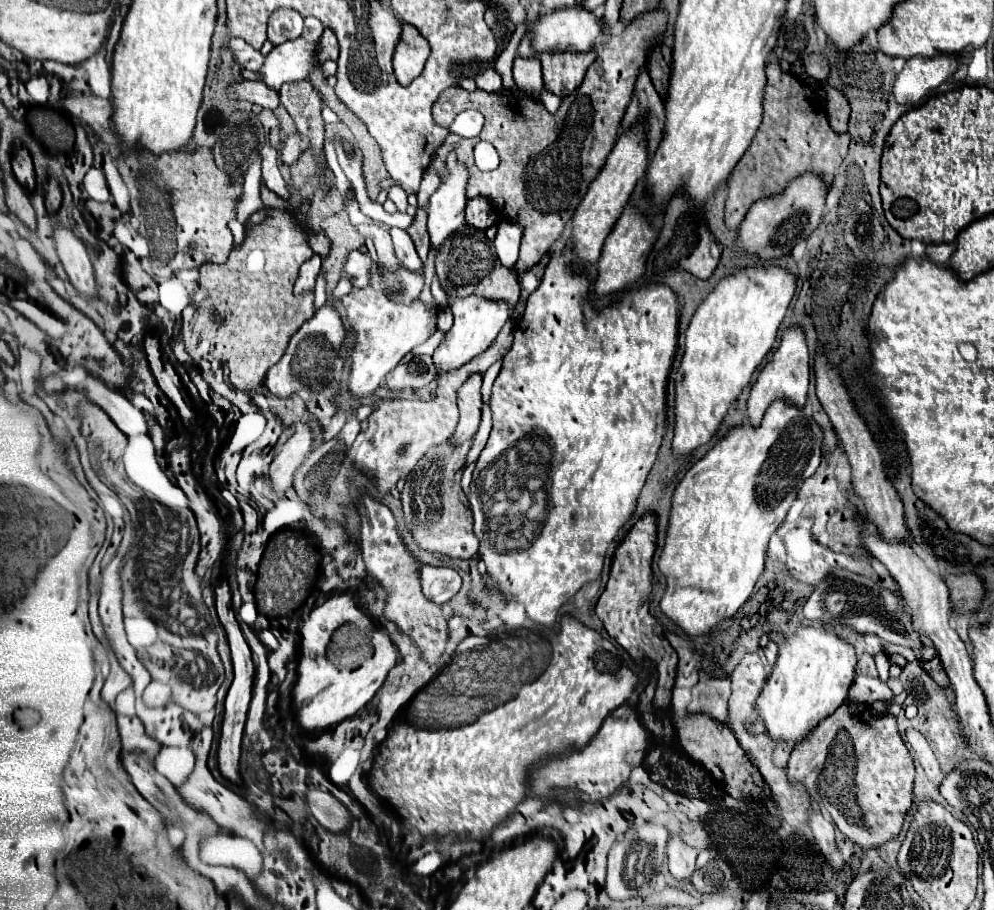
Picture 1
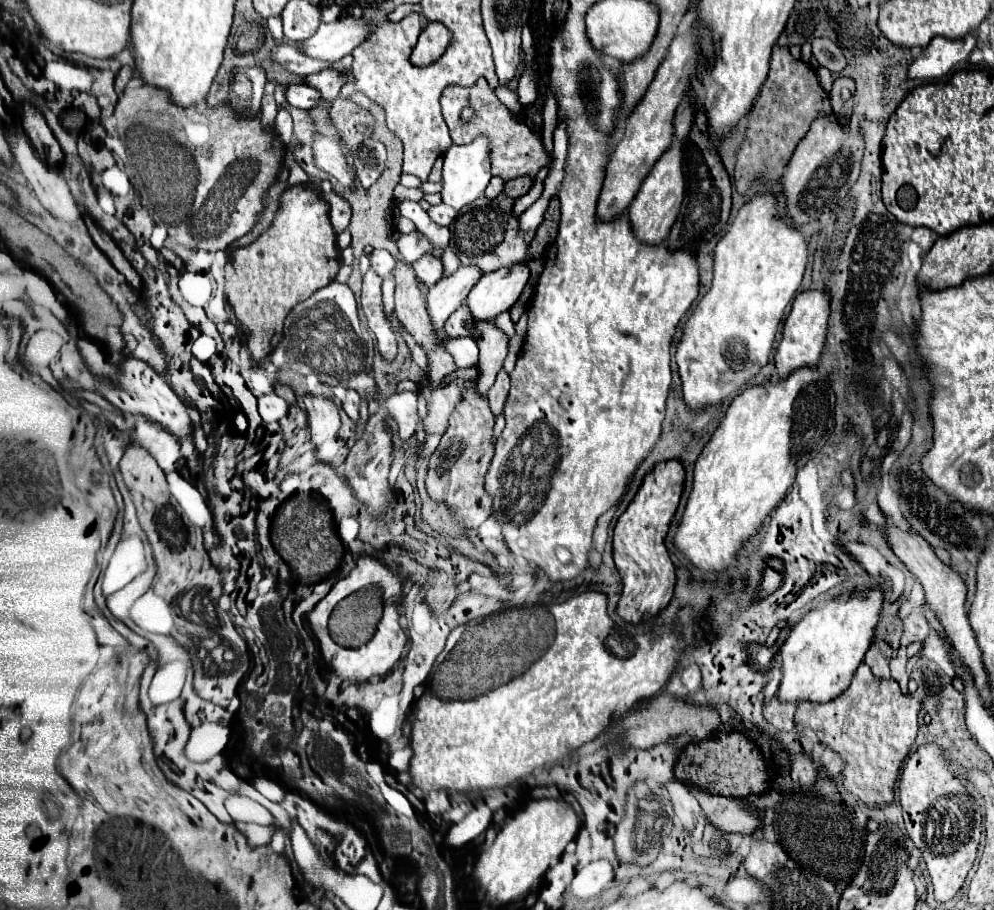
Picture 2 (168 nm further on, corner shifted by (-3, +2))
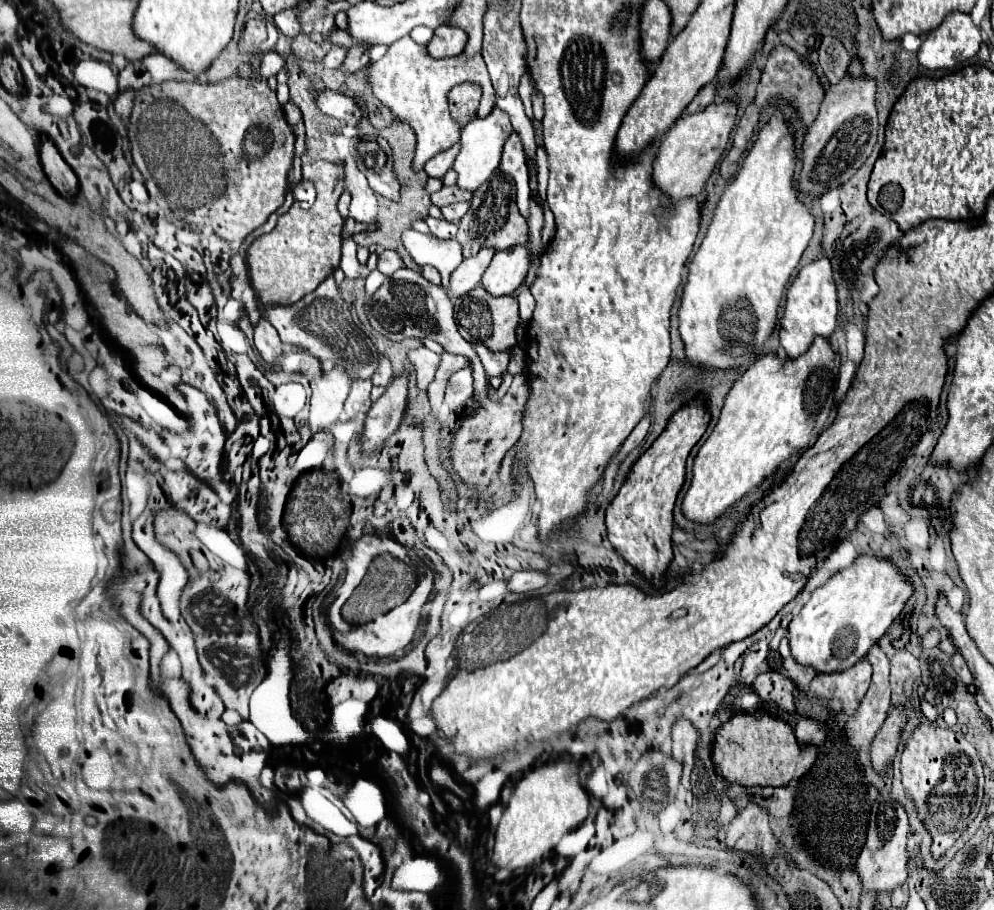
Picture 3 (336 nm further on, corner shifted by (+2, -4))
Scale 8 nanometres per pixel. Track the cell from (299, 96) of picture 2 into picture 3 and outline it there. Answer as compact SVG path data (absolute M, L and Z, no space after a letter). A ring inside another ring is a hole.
M325 89L317 95L317 109L321 109L321 113L325 113L329 117L335 117L335 119L347 123L347 131L351 131L353 137L357 135L355 125L361 117L361 109L353 97Z

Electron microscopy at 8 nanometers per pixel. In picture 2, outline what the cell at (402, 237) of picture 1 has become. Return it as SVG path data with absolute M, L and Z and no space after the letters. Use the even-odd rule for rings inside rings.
M432 255L420 257L418 261L412 263L412 267L414 267L416 275L418 275L428 287L436 285L436 283L442 279L442 263L440 263L436 257L432 257Z

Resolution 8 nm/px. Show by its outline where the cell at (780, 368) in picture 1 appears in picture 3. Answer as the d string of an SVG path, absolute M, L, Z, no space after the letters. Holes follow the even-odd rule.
M819 257L811 265L805 265L789 287L785 313L779 329L779 339L781 347L785 349L785 355L789 359L795 359L811 347L815 337L829 339L829 335L835 329L835 321L837 321L837 291L835 291L833 271L829 259Z

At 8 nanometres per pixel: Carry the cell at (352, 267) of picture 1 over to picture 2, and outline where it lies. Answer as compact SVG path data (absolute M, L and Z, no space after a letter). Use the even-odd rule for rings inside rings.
M374 249L370 255L370 263L372 269L380 275L380 277L388 277L396 265L396 257L392 257L386 249Z

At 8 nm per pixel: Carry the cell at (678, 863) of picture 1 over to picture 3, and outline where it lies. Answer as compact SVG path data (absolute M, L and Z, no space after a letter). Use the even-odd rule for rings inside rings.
M679 719L677 725L673 727L673 759L681 763L683 773L681 773L681 789L691 791L691 771L693 771L693 761L695 761L695 743L697 743L697 733L691 727L689 721Z

